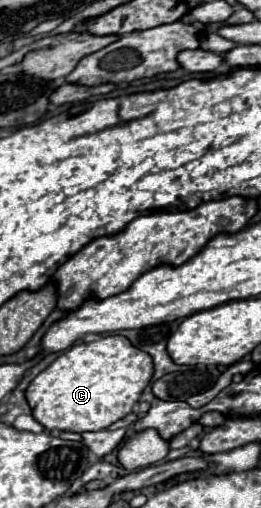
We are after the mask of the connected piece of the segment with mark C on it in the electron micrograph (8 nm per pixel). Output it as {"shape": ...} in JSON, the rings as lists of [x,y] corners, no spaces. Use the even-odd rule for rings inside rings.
{"shape":[[[110,335],[92,343],[72,345],[70,351],[60,355],[50,367],[46,367],[26,389],[26,401],[32,409],[34,419],[48,431],[102,431],[108,429],[118,419],[132,413],[134,405],[140,401],[144,387],[150,383],[154,375],[152,357],[140,349],[136,349],[126,337]]]}

